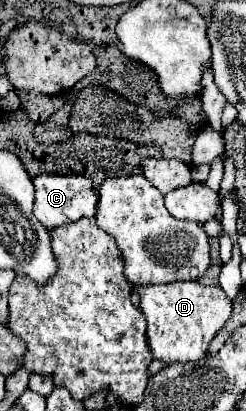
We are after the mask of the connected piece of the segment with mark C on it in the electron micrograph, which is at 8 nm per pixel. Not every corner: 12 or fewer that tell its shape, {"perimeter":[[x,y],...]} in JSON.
{"perimeter":[[40,174],[34,216],[48,228],[94,216],[80,174]]}

